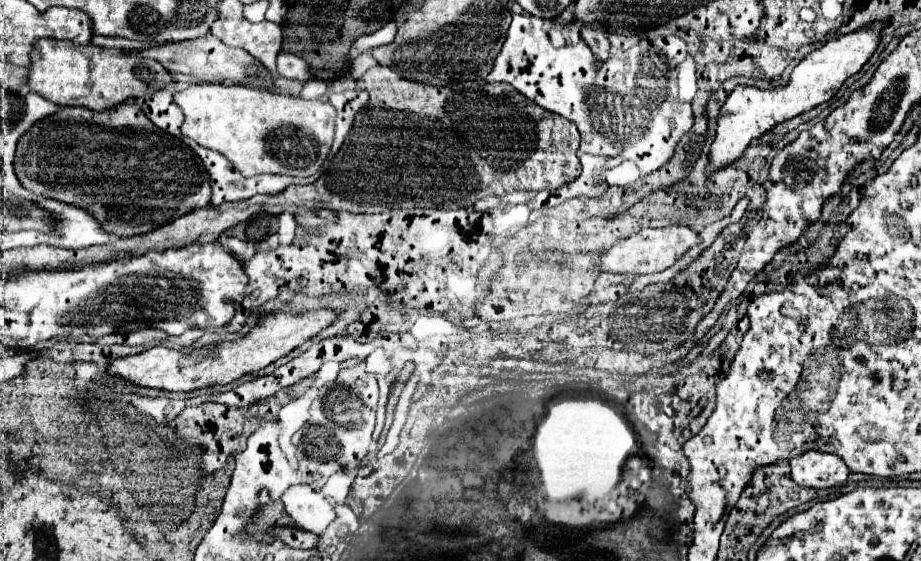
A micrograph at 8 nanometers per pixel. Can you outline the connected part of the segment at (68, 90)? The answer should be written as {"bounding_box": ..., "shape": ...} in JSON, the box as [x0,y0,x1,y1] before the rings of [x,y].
{"bounding_box":[27,39,171,111],"shape":[[[39,39],[35,43],[35,49],[31,51],[31,67],[27,77],[29,89],[45,97],[47,101],[55,105],[73,105],[73,107],[81,105],[93,111],[111,109],[129,97],[139,97],[139,95],[145,95],[147,91],[165,87],[169,81],[171,81],[171,73],[167,73],[167,69],[153,59],[143,59],[141,55],[127,55],[121,49],[73,45],[71,41],[57,41],[57,39]]]}

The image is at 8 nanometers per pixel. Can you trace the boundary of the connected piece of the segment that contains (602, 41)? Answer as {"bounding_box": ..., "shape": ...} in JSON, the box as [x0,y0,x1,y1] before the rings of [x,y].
{"bounding_box":[581,23,609,61],"shape":[[[585,23],[581,27],[581,37],[593,49],[593,53],[599,57],[599,61],[603,61],[603,59],[609,57],[609,41],[607,41],[605,33],[597,25]]]}

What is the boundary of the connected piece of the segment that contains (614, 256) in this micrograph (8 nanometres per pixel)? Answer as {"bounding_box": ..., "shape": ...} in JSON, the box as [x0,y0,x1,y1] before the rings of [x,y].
{"bounding_box":[599,225,699,275],"shape":[[[671,225],[671,227],[663,227],[663,229],[643,229],[625,239],[619,239],[615,245],[611,245],[607,251],[603,251],[599,255],[601,269],[609,271],[609,273],[621,273],[621,275],[663,271],[663,269],[671,267],[687,249],[691,249],[697,243],[699,243],[697,233],[685,225]]]}

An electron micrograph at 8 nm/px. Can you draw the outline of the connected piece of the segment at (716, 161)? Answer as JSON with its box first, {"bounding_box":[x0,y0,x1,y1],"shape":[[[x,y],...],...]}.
{"bounding_box":[707,23,881,173],"shape":[[[873,23],[855,33],[831,39],[821,49],[811,51],[807,57],[799,61],[799,65],[793,69],[789,77],[789,83],[783,87],[759,89],[751,85],[737,85],[729,93],[723,107],[719,109],[717,133],[711,143],[707,169],[713,173],[735,163],[745,153],[749,143],[767,133],[769,129],[773,129],[773,125],[787,121],[795,115],[801,115],[805,111],[811,111],[819,103],[829,101],[845,83],[845,79],[855,75],[869,61],[869,57],[879,45],[879,27],[881,27],[879,23]]]}

